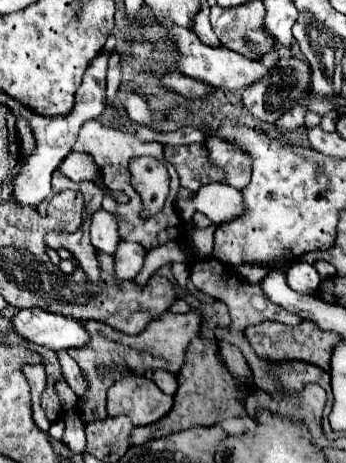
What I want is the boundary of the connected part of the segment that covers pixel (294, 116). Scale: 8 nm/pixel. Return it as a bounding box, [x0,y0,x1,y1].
[275,106,307,130]

